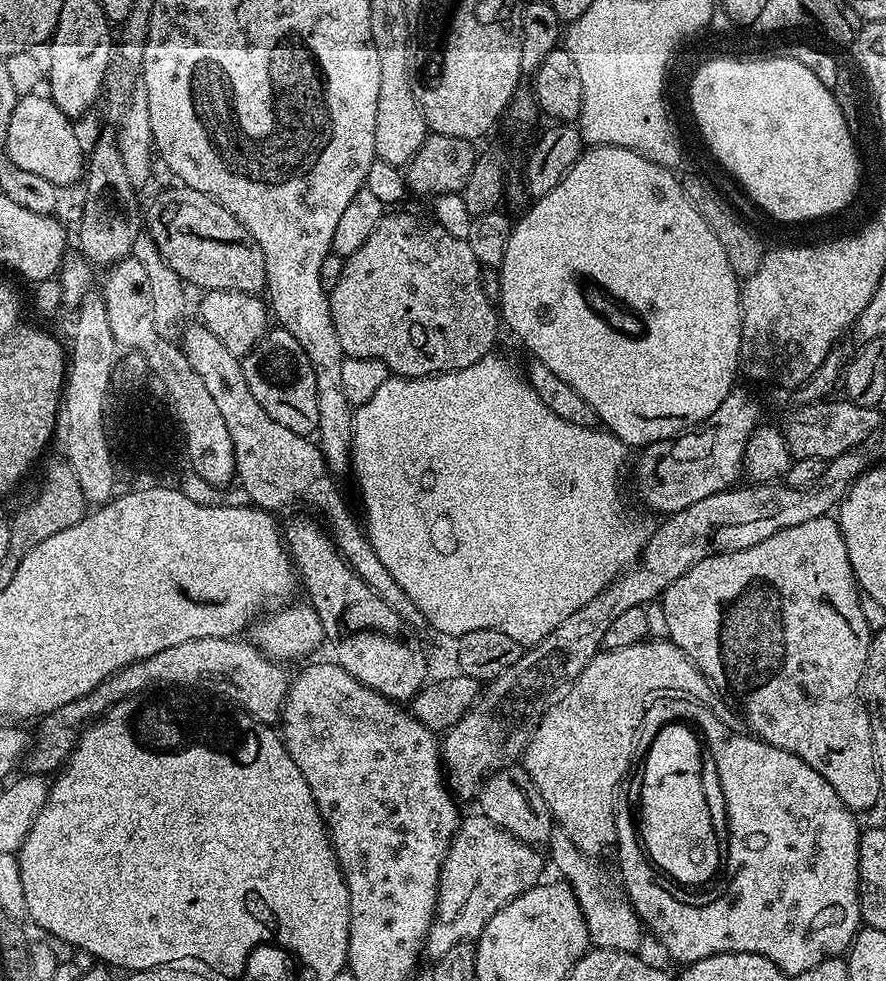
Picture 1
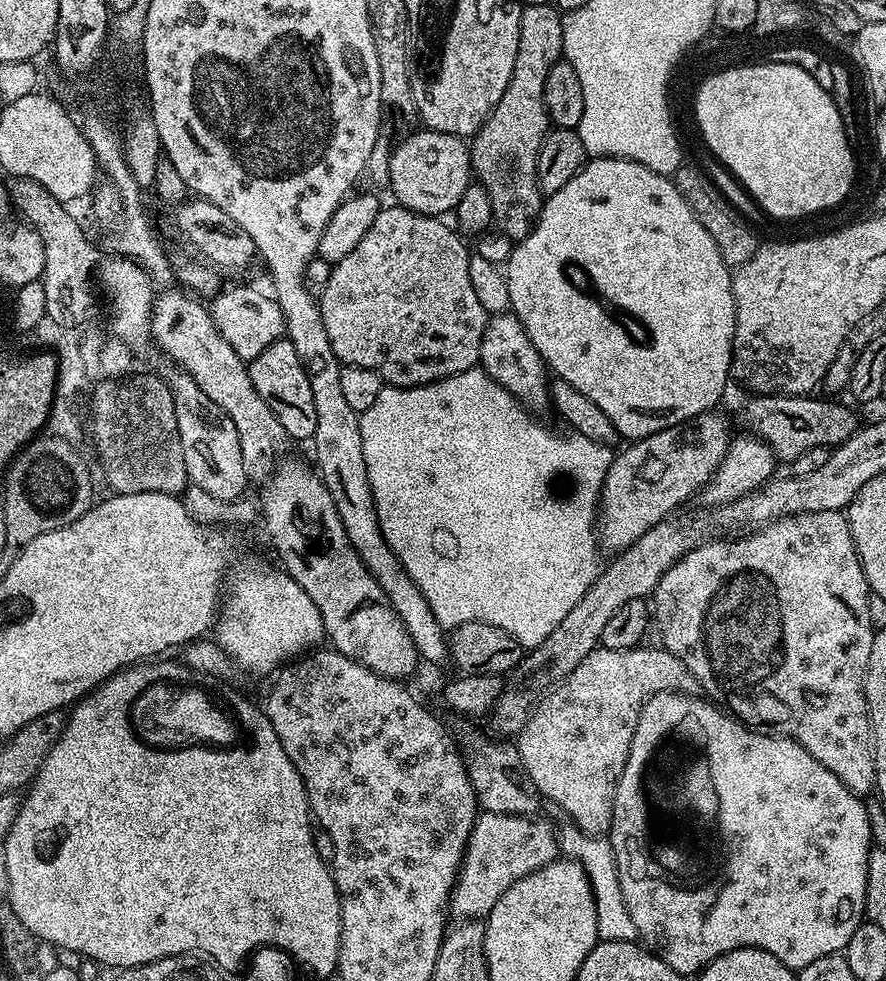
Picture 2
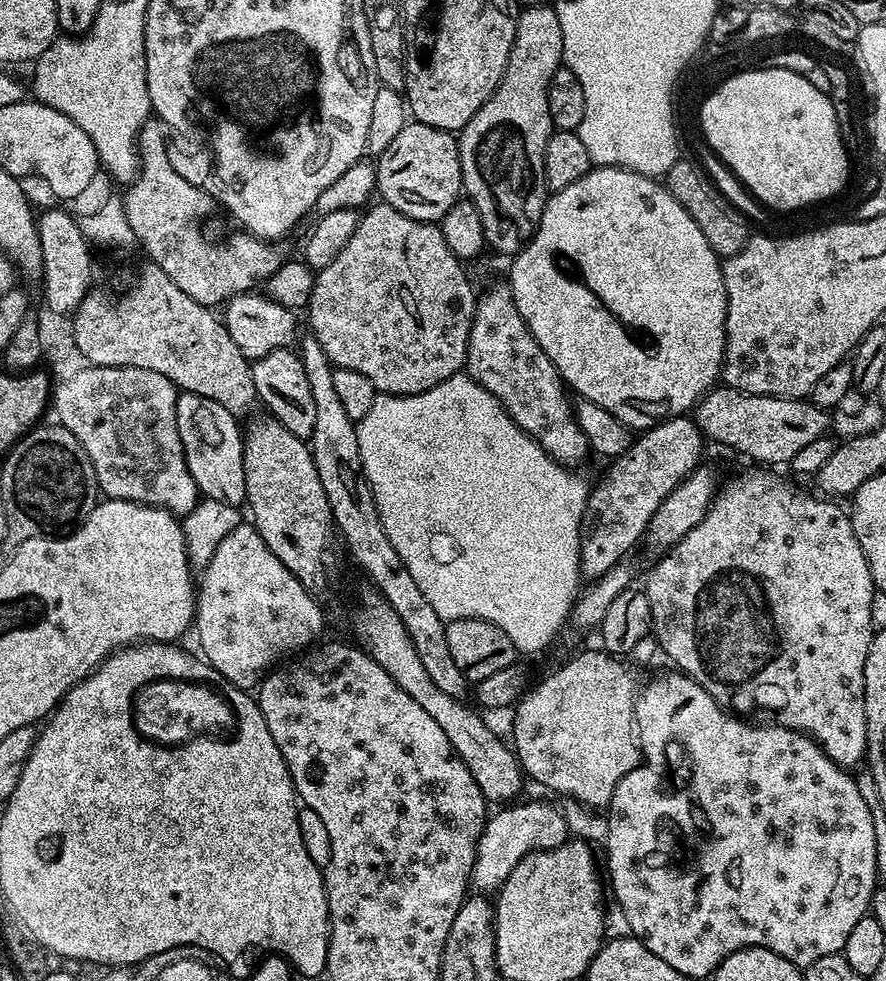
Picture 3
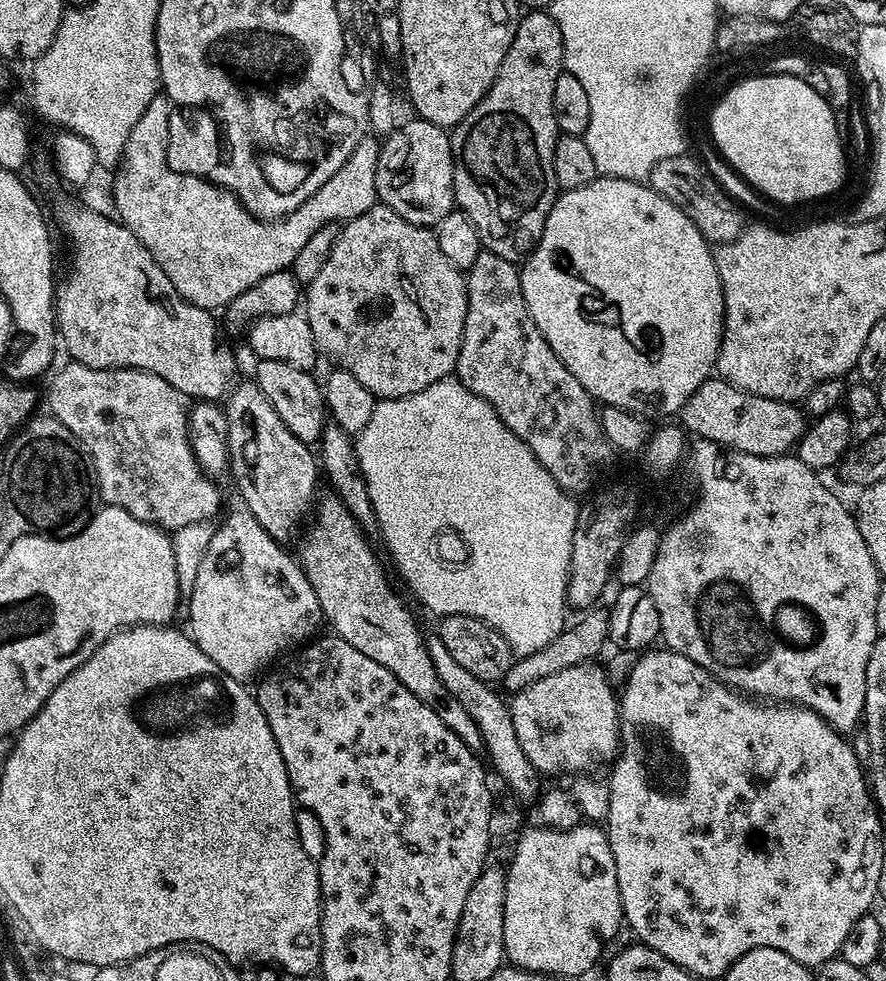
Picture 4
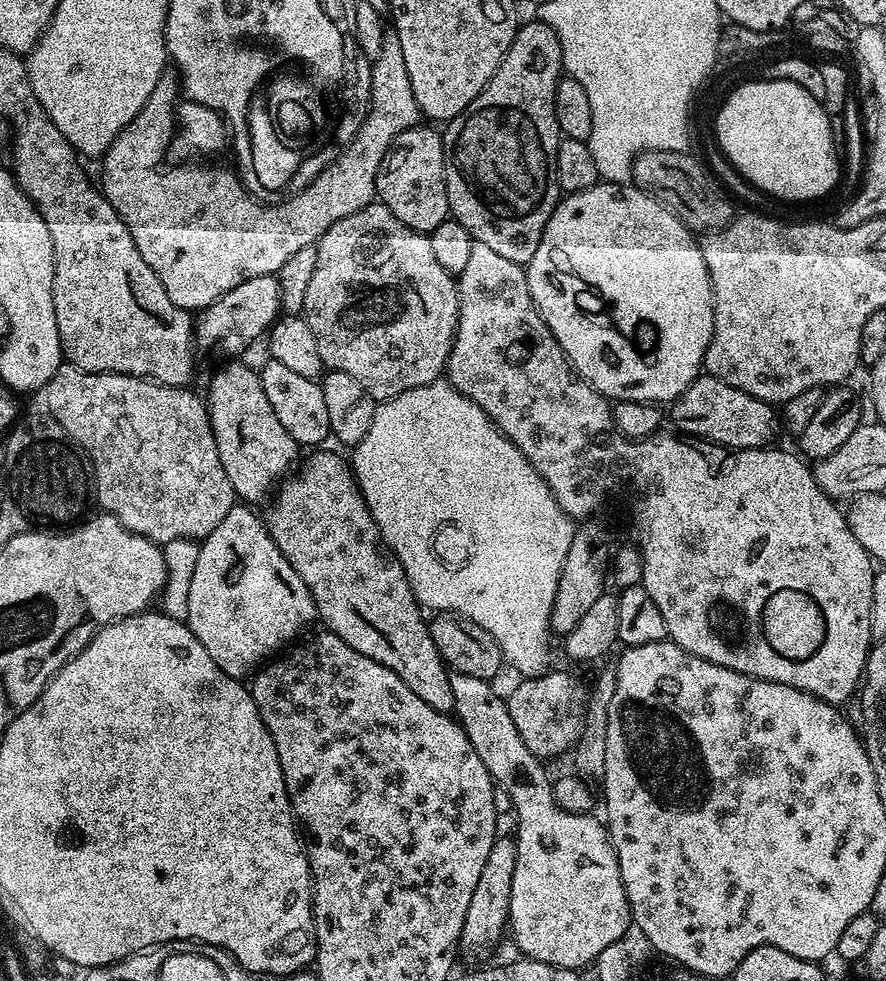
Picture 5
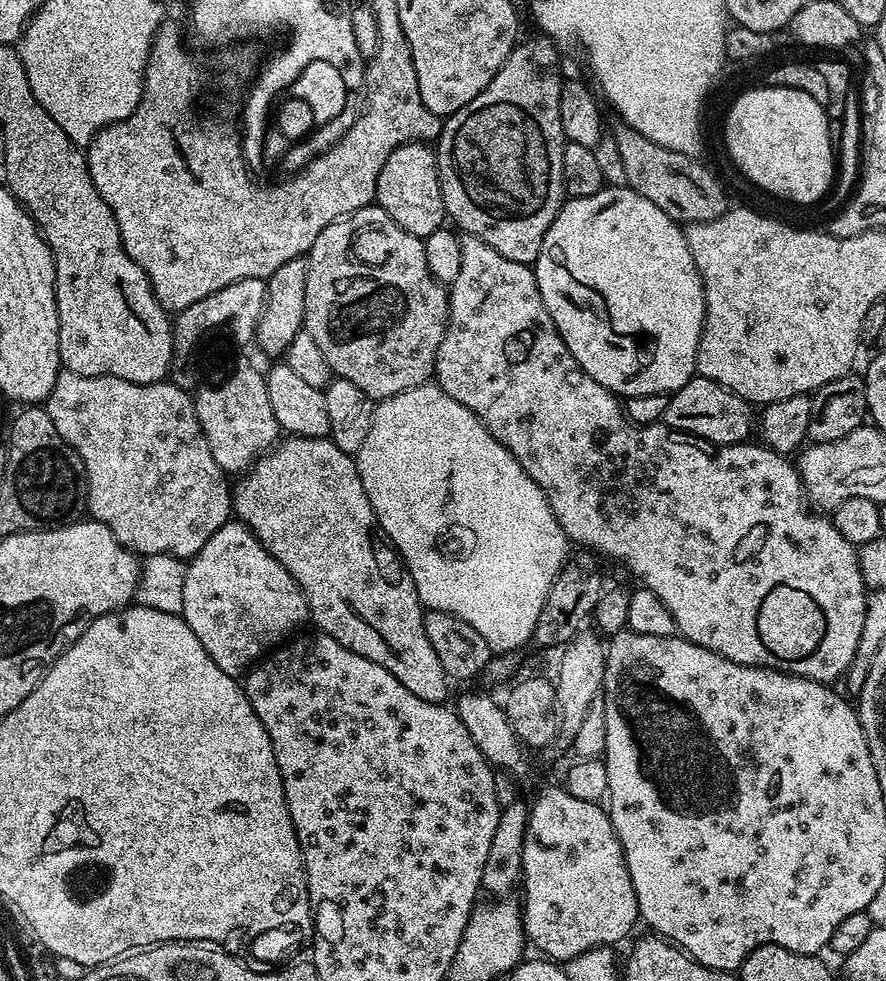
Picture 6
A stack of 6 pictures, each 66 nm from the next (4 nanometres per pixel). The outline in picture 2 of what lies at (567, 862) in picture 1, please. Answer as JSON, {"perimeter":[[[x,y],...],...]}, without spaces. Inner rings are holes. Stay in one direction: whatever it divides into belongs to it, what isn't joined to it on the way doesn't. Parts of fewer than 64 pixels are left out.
{"perimeter":[[[543,799],[541,811],[549,821],[554,822],[557,829],[557,844],[561,855],[569,860],[579,862],[588,876],[592,894],[595,896],[595,914],[598,921],[598,934],[604,941],[636,940],[636,927],[630,919],[630,912],[622,898],[621,886],[618,883],[617,862],[614,858],[611,839],[606,836],[591,836],[581,831],[576,823],[558,802],[553,799]]]}

